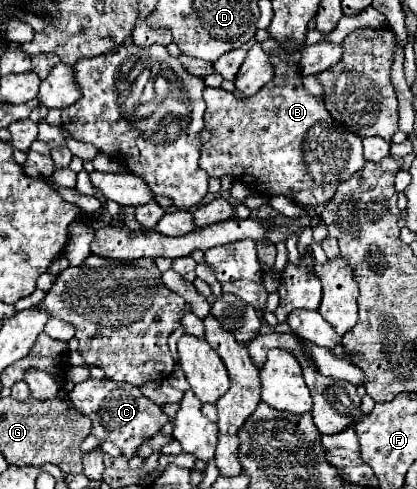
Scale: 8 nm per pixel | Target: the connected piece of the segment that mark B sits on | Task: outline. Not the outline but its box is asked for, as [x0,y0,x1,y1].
[199,54,365,206]

